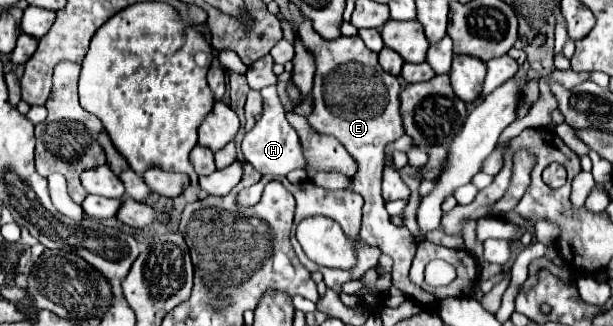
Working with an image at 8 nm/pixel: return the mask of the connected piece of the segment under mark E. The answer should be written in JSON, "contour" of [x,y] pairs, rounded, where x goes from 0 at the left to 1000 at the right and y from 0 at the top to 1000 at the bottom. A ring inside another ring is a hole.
{"contour":[[[501,58],[488,77],[488,120],[494,126],[498,150],[514,175],[514,261],[511,261],[511,304],[514,334],[501,359],[507,390],[517,408],[533,408],[553,426],[553,439],[576,475],[586,500],[586,525],[576,543],[576,586],[592,598],[592,690],[586,715],[586,739],[605,758],[622,764],[628,782],[641,794],[641,880],[657,893],[667,917],[680,923],[693,948],[713,942],[713,911],[706,899],[690,893],[687,880],[674,874],[667,856],[667,807],[674,801],[680,745],[677,727],[667,715],[664,696],[644,696],[635,678],[635,653],[628,647],[625,604],[622,604],[622,525],[628,506],[628,451],[631,439],[648,433],[657,402],[657,365],[651,353],[651,248],[622,212],[615,187],[615,163],[602,156],[595,132],[579,113],[553,113],[543,126],[524,120],[517,95],[511,95]]]}

